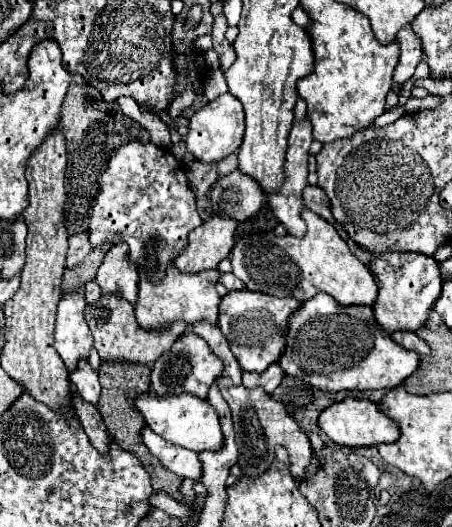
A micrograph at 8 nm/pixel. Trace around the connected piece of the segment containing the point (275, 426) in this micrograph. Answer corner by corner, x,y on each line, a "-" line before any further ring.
229,378
219,380
219,390
223,398
227,400
231,414
233,414
233,424
235,424
235,434
237,434
237,446
239,446
239,462
237,466
241,468
243,476
247,478
257,478
269,470
269,466
275,462
275,446
287,446
289,458
291,458
291,472
297,480
303,480
305,470
311,464
313,458
313,448
309,444
309,438
297,422
287,414
285,406
273,400
263,388
245,388
245,386
233,386

